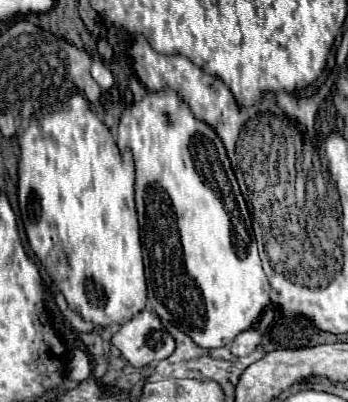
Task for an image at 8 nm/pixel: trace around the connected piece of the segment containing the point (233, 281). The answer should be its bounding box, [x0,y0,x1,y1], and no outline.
[117,89,269,347]

